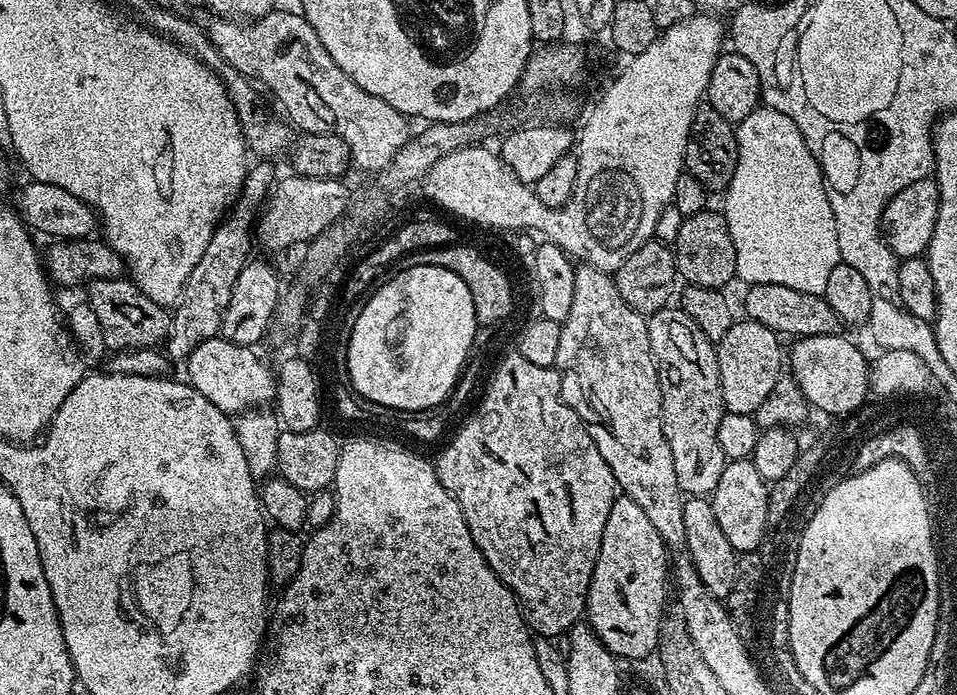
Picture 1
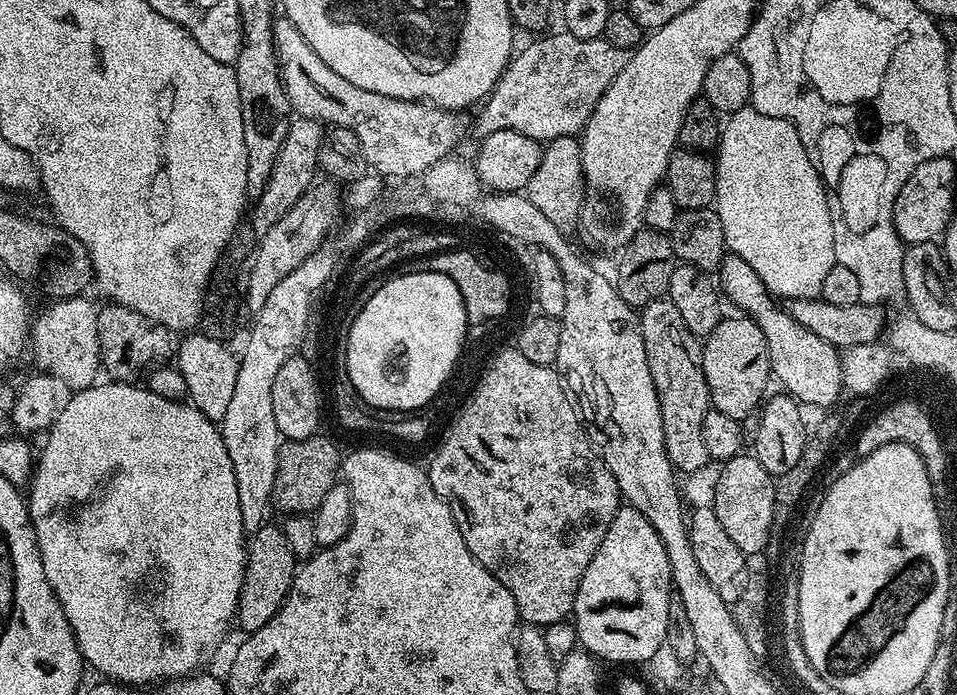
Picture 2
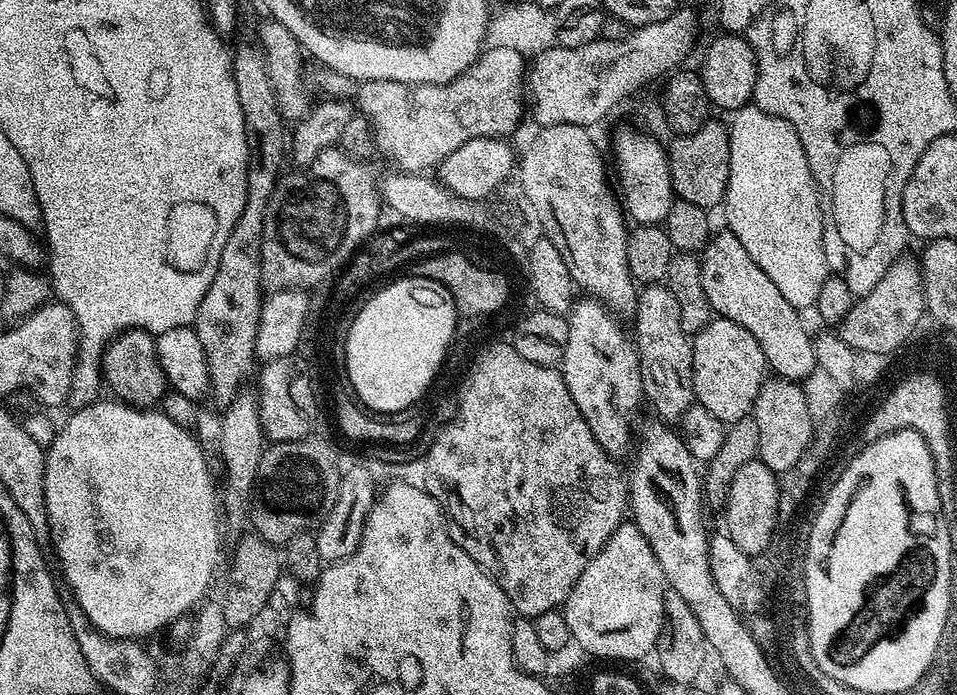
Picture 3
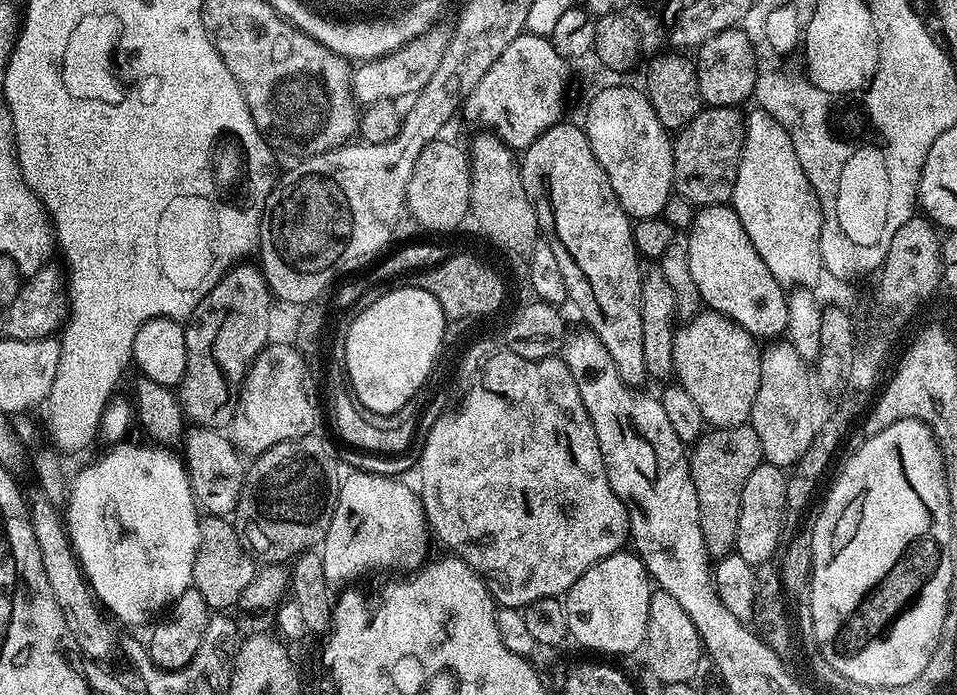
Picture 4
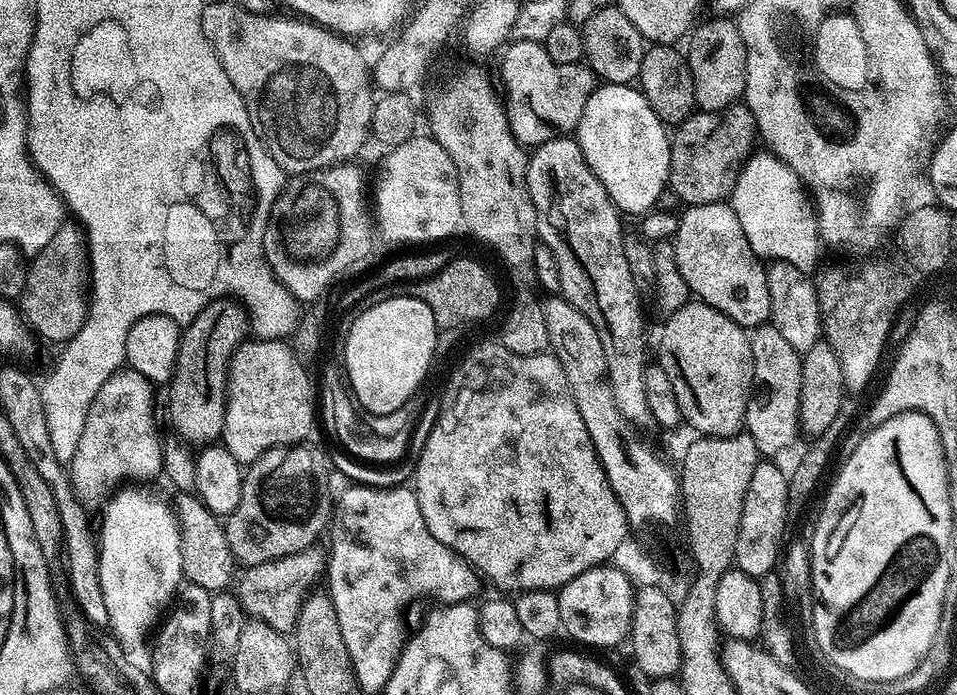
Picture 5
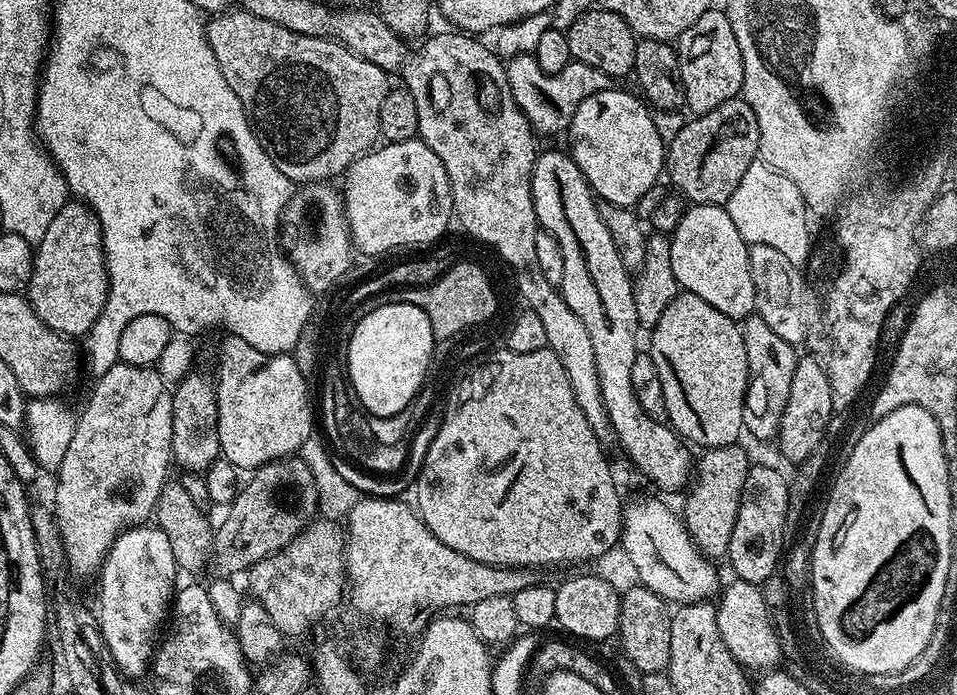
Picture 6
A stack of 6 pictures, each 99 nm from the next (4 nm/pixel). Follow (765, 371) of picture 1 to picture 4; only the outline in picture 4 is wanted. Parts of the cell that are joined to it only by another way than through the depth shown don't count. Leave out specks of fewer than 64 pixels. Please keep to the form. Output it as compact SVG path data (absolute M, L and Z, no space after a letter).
M702 310L695 316L694 319L681 323L676 330L676 338L674 340L674 364L676 366L675 375L678 379L679 387L686 390L686 394L690 394L690 398L694 398L694 402L698 402L698 410L702 410L702 418L705 425L712 428L729 428L730 426L738 426L739 424L747 424L752 418L752 407L754 406L754 398L760 389L760 354L762 351L757 337L751 336L750 333L740 324L736 324L720 312L713 312L711 310Z

